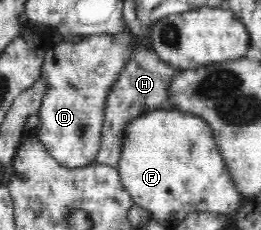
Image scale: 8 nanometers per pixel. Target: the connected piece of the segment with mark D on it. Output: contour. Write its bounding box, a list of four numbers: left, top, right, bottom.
[35,31,136,169]

